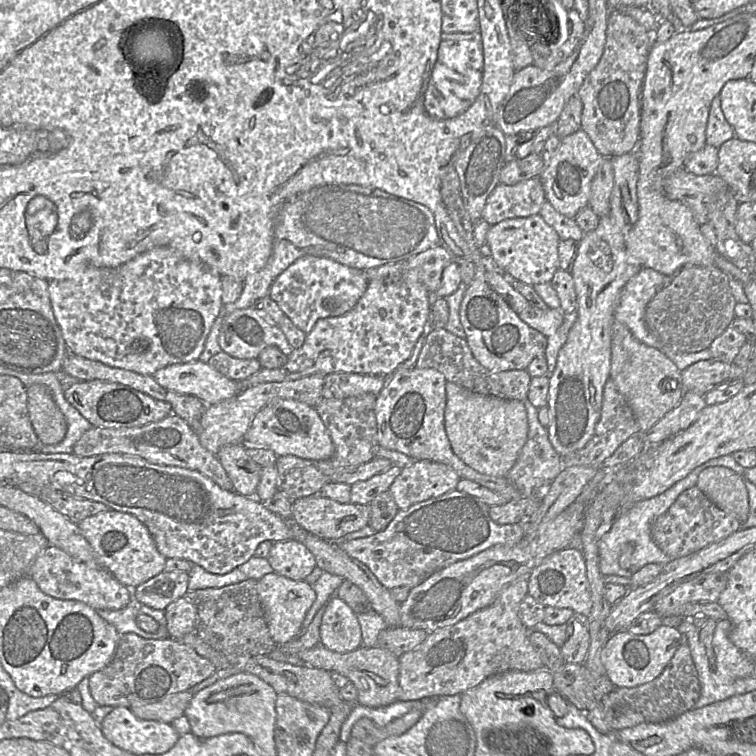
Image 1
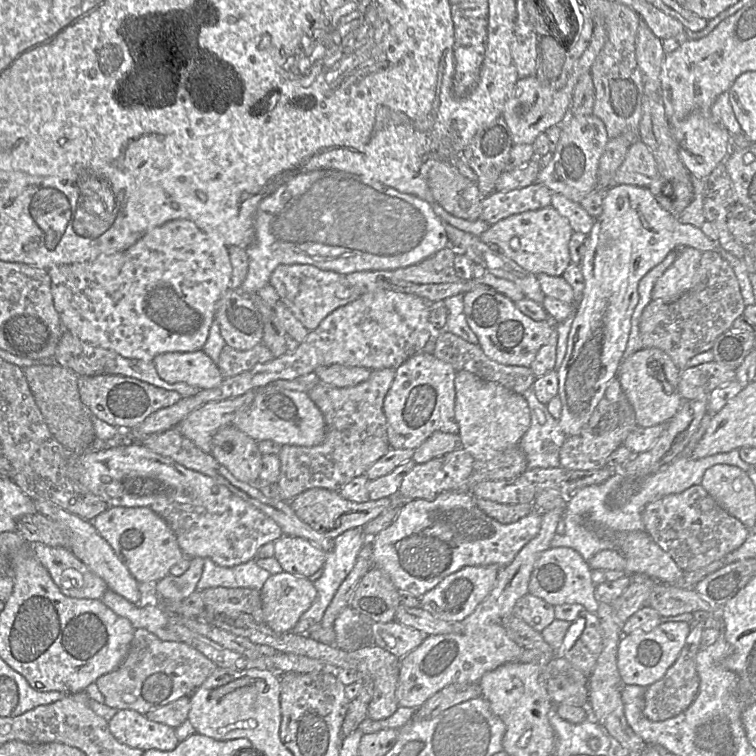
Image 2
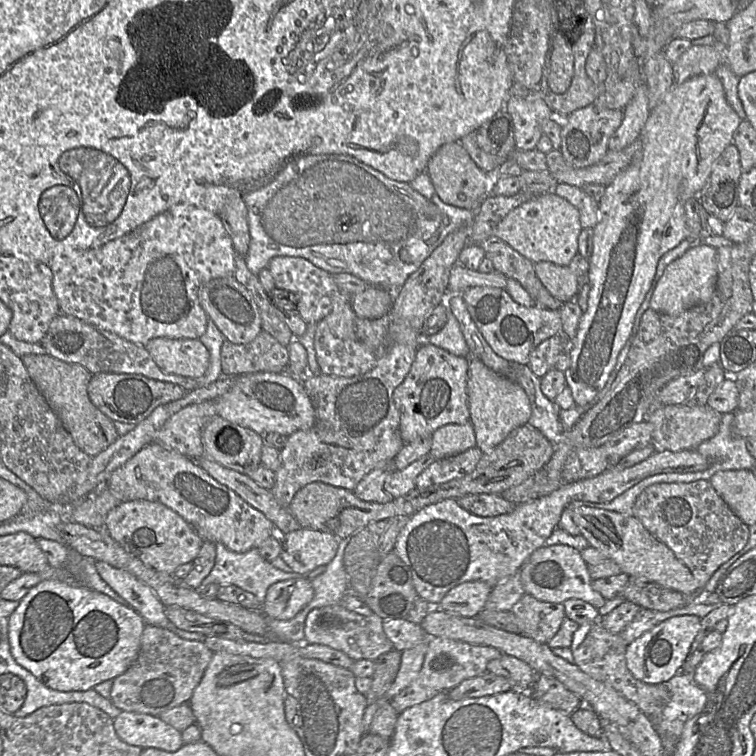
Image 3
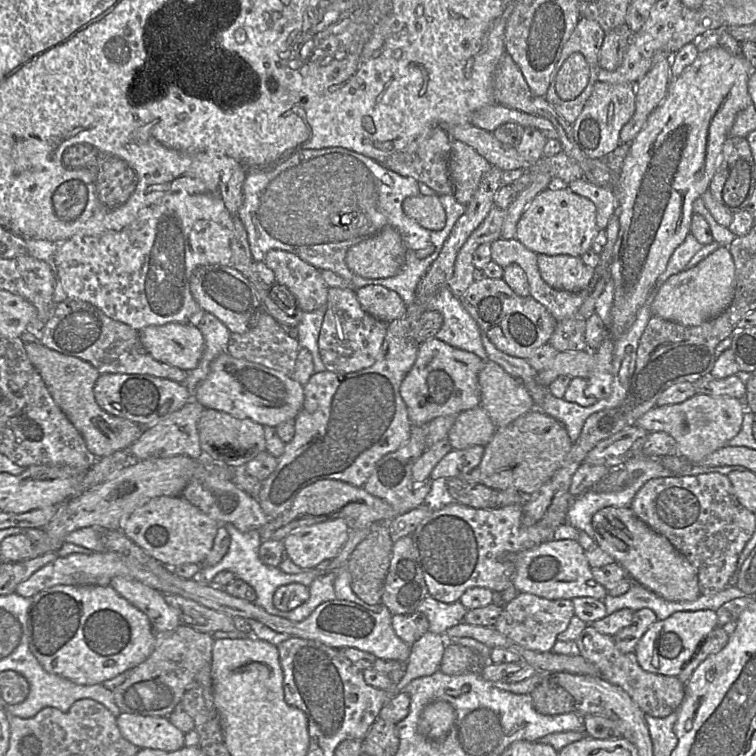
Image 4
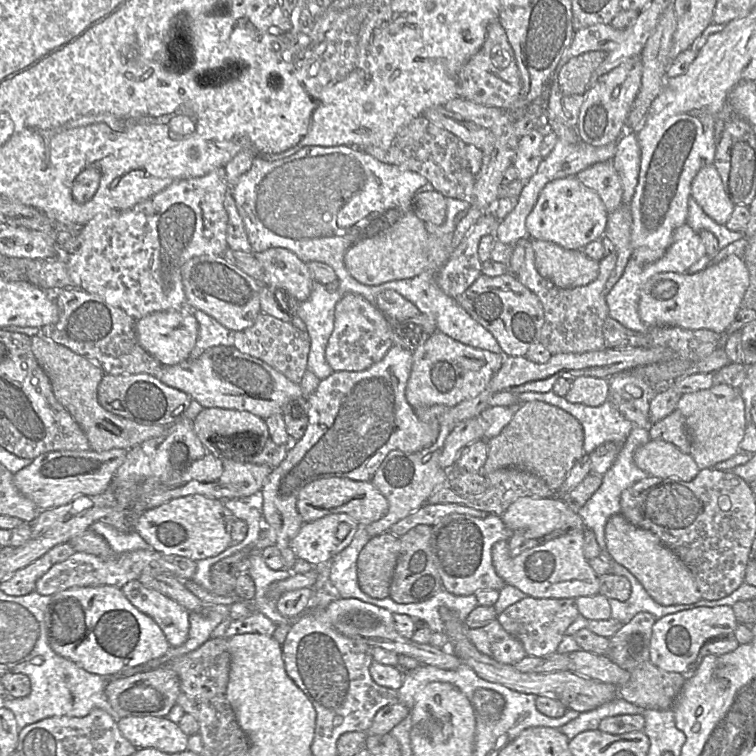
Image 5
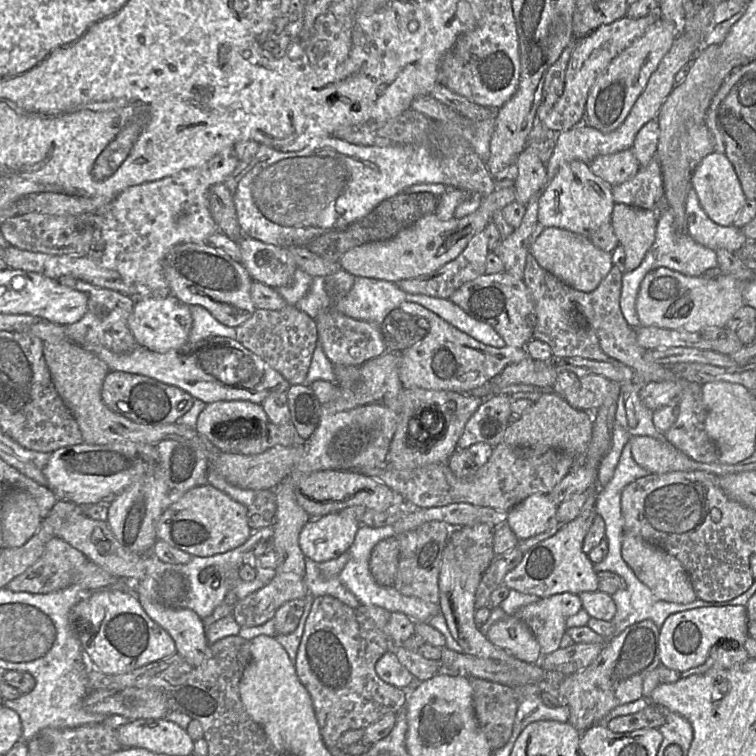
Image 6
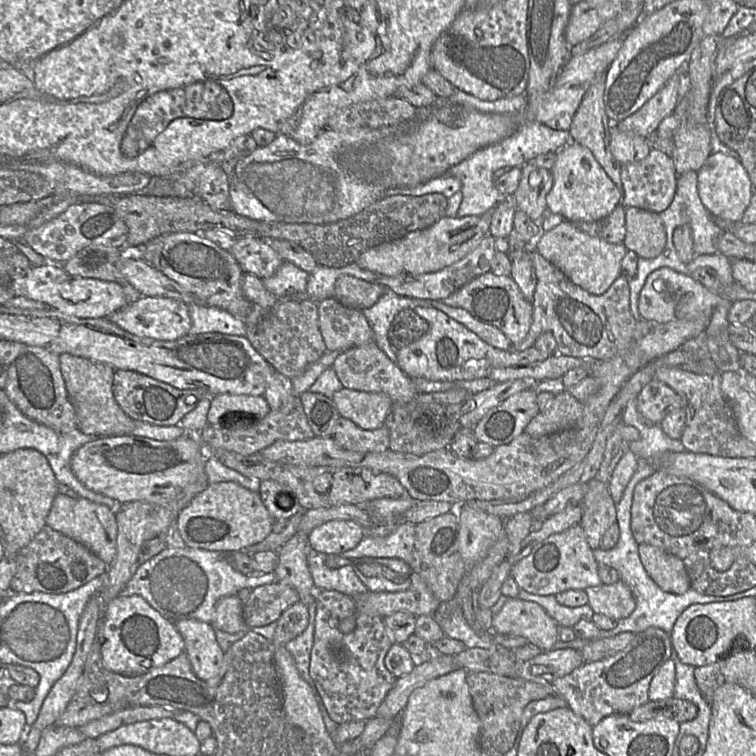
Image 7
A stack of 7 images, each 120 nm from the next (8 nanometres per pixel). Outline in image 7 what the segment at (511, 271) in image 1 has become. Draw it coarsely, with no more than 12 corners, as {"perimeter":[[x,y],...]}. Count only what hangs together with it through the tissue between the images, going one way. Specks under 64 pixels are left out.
{"perimeter":[[557,152],[547,210],[565,221],[599,220],[621,202],[592,152]]}

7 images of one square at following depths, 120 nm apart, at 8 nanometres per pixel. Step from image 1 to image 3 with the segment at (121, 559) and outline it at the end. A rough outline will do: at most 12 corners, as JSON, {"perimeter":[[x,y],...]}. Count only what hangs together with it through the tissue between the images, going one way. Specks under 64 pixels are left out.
{"perimeter":[[155,501],[121,502],[104,530],[170,574],[204,542]]}

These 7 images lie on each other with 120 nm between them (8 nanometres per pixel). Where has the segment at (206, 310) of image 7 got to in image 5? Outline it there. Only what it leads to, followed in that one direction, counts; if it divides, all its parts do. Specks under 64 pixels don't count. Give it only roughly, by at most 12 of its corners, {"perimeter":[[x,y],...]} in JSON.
{"perimeter":[[199,309],[199,332],[189,359],[214,346],[233,346],[235,331]]}

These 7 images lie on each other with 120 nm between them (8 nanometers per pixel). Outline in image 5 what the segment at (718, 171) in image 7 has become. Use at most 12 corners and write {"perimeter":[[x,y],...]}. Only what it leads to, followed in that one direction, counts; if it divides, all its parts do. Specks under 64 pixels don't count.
{"perimeter":[[714,163],[692,182],[691,197],[718,224],[735,208]]}

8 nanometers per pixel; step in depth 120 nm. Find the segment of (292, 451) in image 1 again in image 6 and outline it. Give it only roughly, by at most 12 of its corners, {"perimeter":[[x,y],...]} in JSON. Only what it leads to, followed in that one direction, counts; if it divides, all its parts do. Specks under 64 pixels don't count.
{"perimeter":[[236,339],[165,353],[83,347],[110,370],[177,386],[206,404],[261,404],[291,384]]}

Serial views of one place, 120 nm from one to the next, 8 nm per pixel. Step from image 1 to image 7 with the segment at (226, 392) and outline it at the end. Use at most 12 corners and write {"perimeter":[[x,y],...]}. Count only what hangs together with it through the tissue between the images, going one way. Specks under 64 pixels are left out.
{"perimeter":[[141,296],[111,320],[131,334],[176,340],[191,328],[188,304]]}

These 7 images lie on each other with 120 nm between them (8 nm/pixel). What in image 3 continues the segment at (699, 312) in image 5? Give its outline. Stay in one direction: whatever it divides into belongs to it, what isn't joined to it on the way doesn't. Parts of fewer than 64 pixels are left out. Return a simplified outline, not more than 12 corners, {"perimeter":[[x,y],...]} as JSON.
{"perimeter":[[694,243],[656,284],[650,307],[668,315],[708,302],[716,248]]}

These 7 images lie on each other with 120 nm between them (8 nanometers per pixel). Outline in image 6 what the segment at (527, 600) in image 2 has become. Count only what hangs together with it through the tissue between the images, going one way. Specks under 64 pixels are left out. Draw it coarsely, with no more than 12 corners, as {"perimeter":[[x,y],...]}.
{"perimeter":[[579,595],[540,598],[515,615],[545,656],[560,648]]}

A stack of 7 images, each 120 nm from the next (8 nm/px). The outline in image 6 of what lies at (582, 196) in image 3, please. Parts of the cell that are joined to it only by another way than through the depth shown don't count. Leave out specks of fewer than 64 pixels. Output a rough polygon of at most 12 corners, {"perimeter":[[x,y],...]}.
{"perimeter":[[631,148],[599,156],[591,171],[612,187],[640,168]]}

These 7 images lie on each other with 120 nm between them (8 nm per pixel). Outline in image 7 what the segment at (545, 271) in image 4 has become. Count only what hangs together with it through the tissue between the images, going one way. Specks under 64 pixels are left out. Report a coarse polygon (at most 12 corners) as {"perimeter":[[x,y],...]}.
{"perimeter":[[565,220],[533,248],[594,295],[621,274],[623,243]]}

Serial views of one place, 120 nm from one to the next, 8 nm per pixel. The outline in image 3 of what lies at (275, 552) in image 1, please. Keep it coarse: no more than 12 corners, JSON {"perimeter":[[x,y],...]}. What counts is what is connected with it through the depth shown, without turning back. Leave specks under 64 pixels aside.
{"perimeter":[[301,528],[281,535],[280,557],[307,575],[333,560],[341,539]]}

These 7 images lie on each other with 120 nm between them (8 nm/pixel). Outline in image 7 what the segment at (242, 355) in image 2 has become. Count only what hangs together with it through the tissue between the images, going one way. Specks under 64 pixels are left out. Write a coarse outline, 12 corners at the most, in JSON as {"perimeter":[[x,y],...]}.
{"perimeter":[[279,298],[246,337],[294,379],[326,347],[318,303]]}

